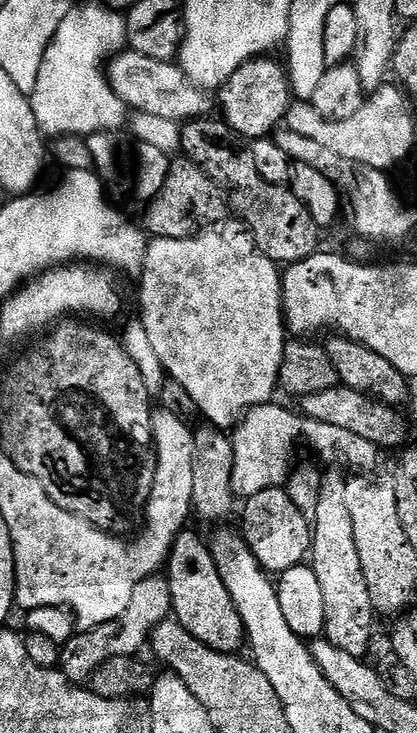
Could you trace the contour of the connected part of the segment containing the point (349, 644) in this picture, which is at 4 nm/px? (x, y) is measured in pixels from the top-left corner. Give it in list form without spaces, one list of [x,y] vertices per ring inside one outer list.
[[[332,468],[323,473],[322,494],[318,494],[318,510],[311,519],[312,550],[310,566],[322,589],[322,602],[326,606],[323,639],[330,641],[346,654],[367,657],[372,644],[372,623],[378,620],[366,587],[366,574],[362,574],[362,561],[358,558],[358,545],[354,542],[354,521],[346,503],[346,476]]]

